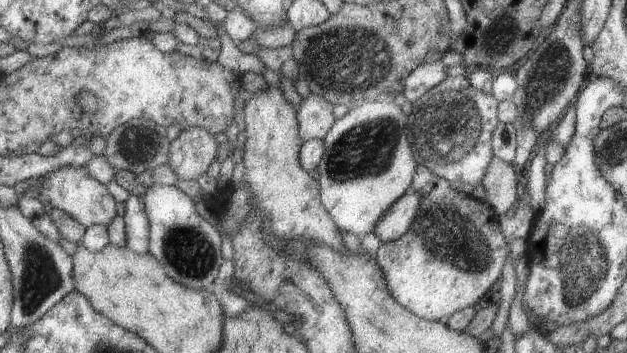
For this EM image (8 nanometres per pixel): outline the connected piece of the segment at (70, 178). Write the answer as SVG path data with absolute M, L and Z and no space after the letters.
M63 165L54 168L52 171L43 173L40 177L33 179L32 187L40 188L38 194L32 196L37 198L41 204L50 204L53 209L65 211L71 218L74 218L79 224L85 228L88 226L101 223L105 225L115 216L115 200L105 189L105 185L101 184L96 178L89 176L85 167L75 165Z

